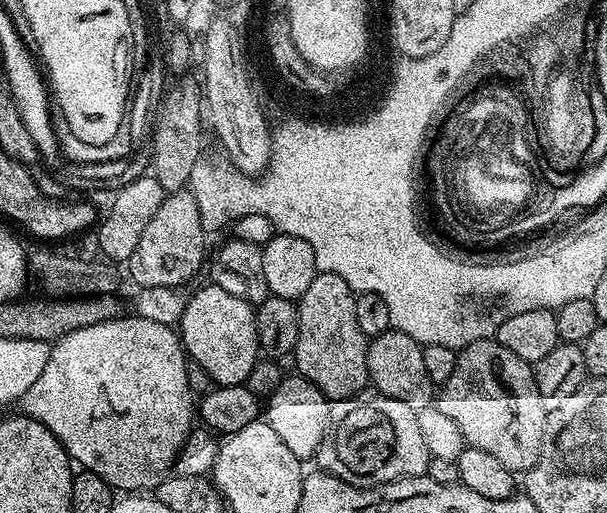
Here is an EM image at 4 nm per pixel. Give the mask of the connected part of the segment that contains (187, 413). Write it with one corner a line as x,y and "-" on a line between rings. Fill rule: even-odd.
136,316
107,320
52,343
39,380
23,392
19,402
29,406
24,409
25,417
46,426
80,469
95,472
114,491
149,492
174,469
177,453
195,426
195,398
187,384
186,361
174,327

